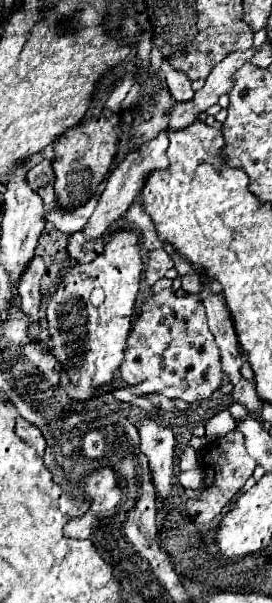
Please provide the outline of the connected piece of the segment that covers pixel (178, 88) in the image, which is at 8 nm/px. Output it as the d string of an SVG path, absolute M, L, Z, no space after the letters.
M167 60L161 62L161 70L163 70L163 74L165 74L169 92L171 92L171 96L173 96L177 102L185 102L185 100L191 100L191 98L193 98L195 92L191 90L191 80L187 78L185 72L175 70Z

